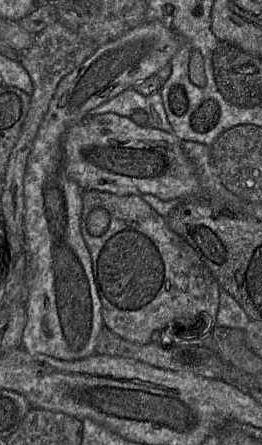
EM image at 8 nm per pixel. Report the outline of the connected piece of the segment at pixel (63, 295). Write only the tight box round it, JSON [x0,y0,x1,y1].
[22,22,180,361]

